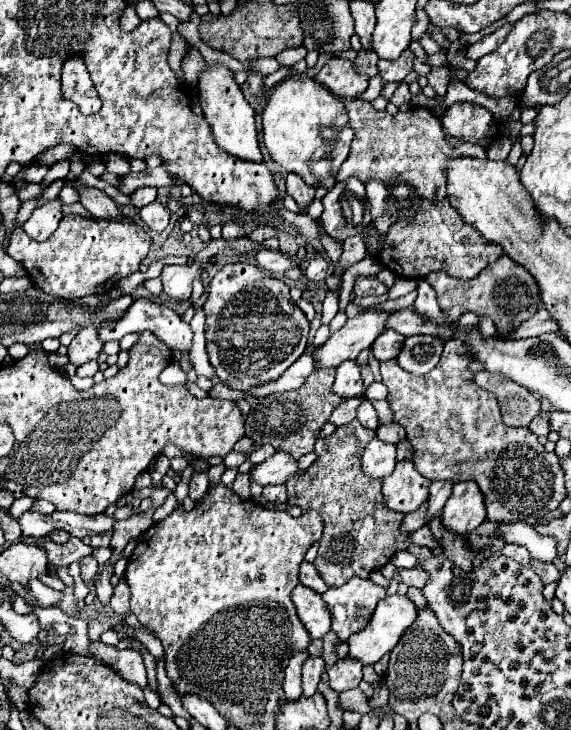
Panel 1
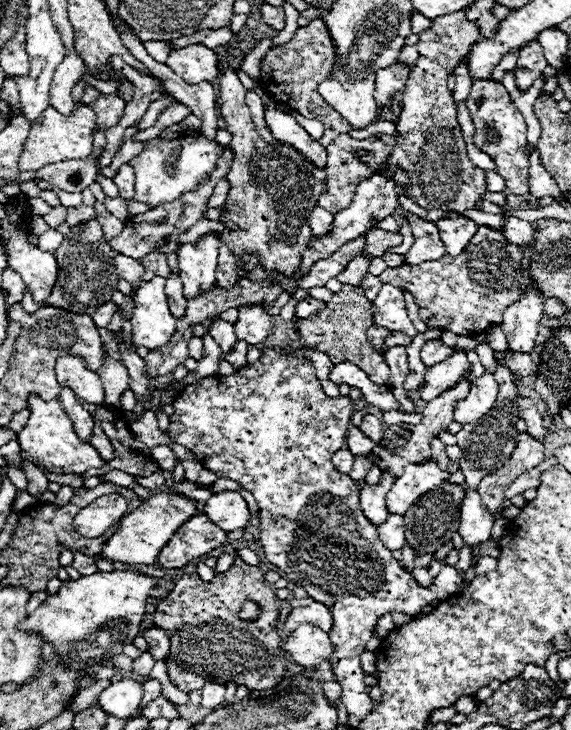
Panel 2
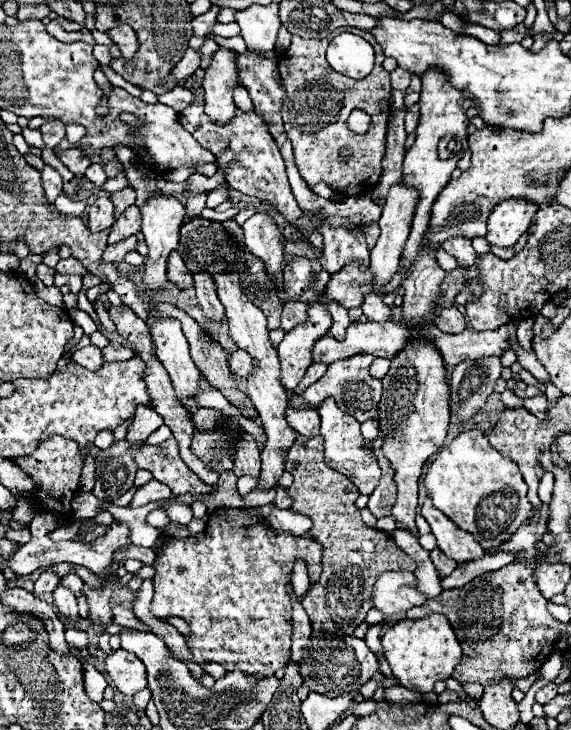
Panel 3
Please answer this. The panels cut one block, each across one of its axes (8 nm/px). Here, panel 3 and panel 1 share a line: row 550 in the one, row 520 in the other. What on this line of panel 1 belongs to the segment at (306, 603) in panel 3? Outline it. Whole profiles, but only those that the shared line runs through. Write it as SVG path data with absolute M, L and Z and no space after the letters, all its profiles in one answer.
M357 418L346 426L338 426L326 438L326 450L318 460L302 476L286 482L288 504L316 510L324 520L324 536L313 564L328 587L342 586L354 576L368 578L372 570L380 570L390 562L396 552L414 552L418 548L418 544L410 542L412 532L400 530L404 514L384 506L382 480L368 478L360 466L362 452L374 436L376 432L360 426Z

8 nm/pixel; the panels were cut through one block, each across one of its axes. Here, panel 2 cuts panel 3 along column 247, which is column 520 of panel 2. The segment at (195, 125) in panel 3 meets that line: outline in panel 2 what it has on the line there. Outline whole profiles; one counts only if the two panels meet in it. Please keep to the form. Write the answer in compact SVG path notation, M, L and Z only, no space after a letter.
M474 80L466 98L466 108L474 122L474 146L486 152L498 168L498 174L506 180L506 188L514 194L528 192L528 156L526 156L526 124L516 110L504 84L496 80Z

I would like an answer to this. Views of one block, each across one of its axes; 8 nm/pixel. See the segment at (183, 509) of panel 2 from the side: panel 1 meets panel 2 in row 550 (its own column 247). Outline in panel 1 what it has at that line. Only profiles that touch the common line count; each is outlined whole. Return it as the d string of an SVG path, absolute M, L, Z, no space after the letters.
M206 64L206 68L200 72L200 78L198 78L198 94L200 94L204 118L208 120L210 128L214 132L216 144L236 158L260 162L262 154L260 154L258 138L256 138L254 108L248 104L248 100L244 100L244 94L234 80L234 72L228 66Z

